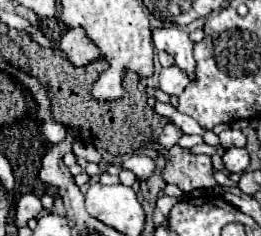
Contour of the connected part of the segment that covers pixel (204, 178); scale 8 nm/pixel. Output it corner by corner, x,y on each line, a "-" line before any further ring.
179,144
169,148
167,164
161,170
161,178
167,184
177,184
183,192
191,192
197,188
213,188
215,186
213,174
215,172
211,156
193,154
189,148
181,148

